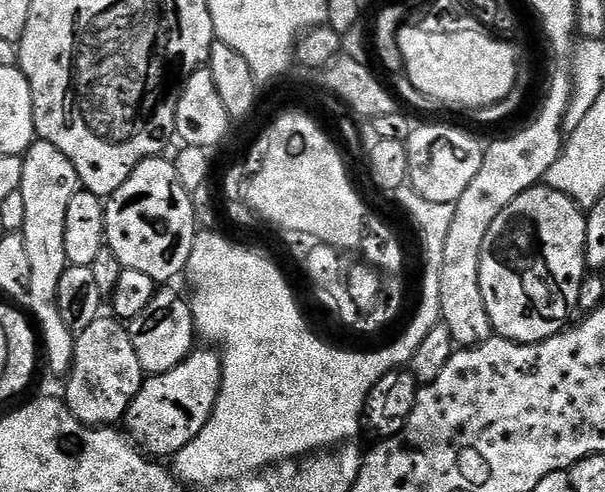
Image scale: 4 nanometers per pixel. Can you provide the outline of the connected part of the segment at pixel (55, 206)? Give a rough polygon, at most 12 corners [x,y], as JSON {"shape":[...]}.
{"shape":[[52,143],[24,154],[18,192],[32,283],[29,312],[52,372],[76,336],[60,319],[64,223],[76,167]]}

